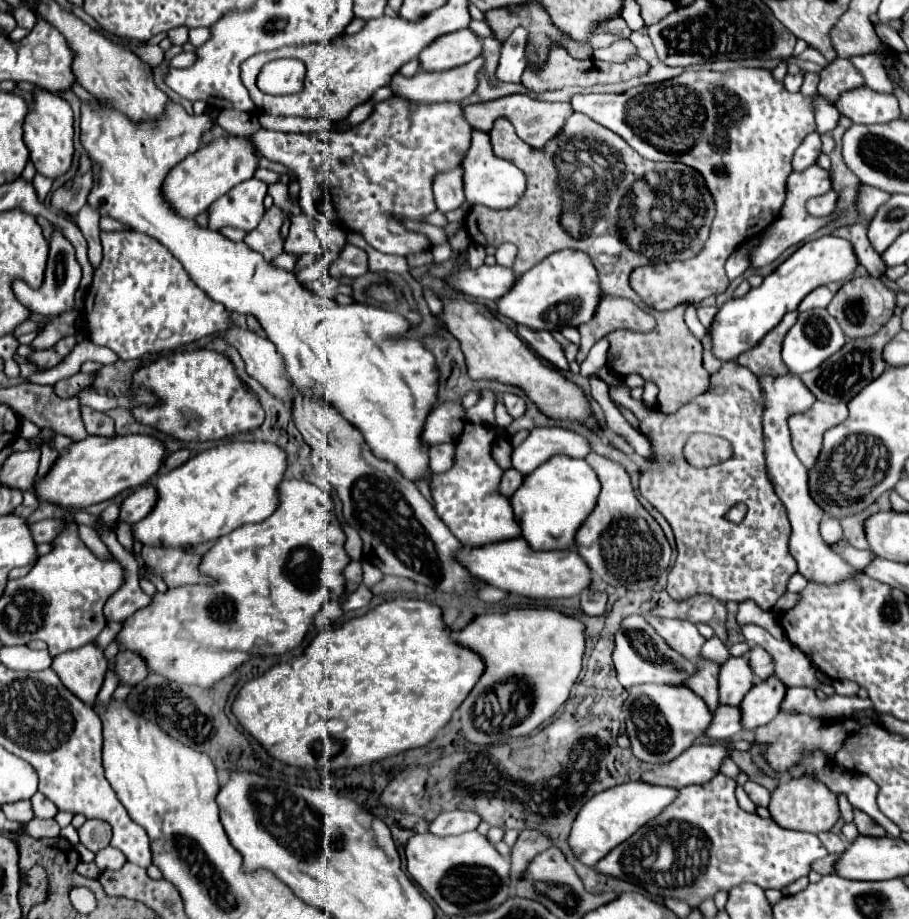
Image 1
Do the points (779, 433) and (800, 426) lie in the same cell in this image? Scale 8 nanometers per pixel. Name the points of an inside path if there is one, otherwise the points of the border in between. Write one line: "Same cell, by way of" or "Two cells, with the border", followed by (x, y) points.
Two cells, with the border (809, 470), (805, 467), (804, 463), (801, 463), (801, 460), (795, 453), (788, 422), (791, 415), (808, 411), (816, 400)

